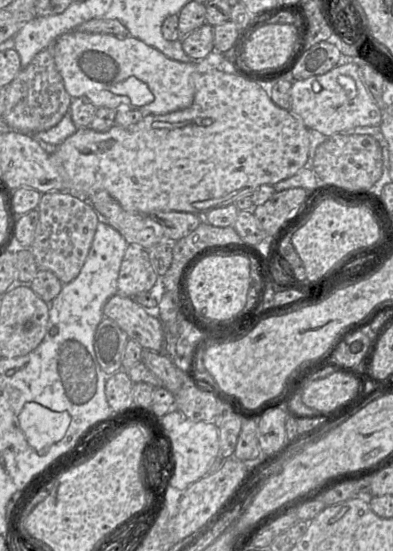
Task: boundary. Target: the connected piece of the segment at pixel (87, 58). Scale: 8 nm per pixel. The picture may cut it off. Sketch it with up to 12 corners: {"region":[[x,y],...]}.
{"region":[[70,31],[52,44],[65,90],[143,116],[189,108],[183,63],[132,36]]}

